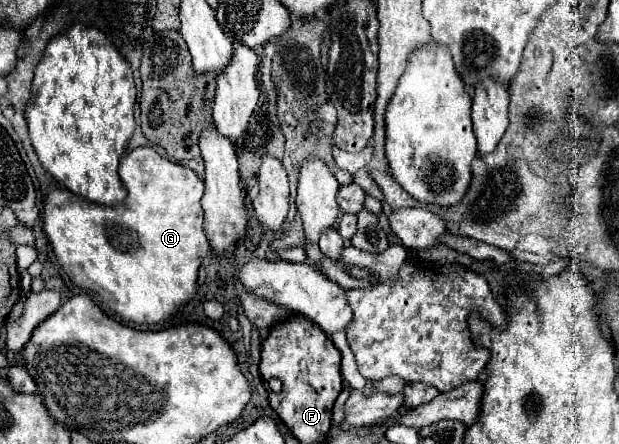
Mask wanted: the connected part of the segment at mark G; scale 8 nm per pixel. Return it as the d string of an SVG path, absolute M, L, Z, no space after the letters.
M138 147L130 153L126 153L120 161L120 177L122 177L122 183L126 185L128 189L128 197L122 205L118 207L104 207L104 205L92 205L72 193L68 193L66 189L52 189L46 199L44 199L44 231L48 235L48 241L62 265L62 269L66 271L66 275L70 277L72 283L76 283L78 287L82 287L86 293L90 293L94 299L102 301L102 309L110 311L112 315L116 315L122 323L130 325L130 327L136 327L136 329L158 329L158 327L164 327L168 325L194 297L196 297L196 281L198 281L198 269L202 265L202 259L210 253L210 247L208 247L208 241L206 241L206 235L204 235L204 229L202 229L202 223L204 223L204 211L202 211L202 205L200 205L200 199L204 195L204 181L190 169L190 167L184 167L184 165L176 165L164 157L160 157L152 147Z

